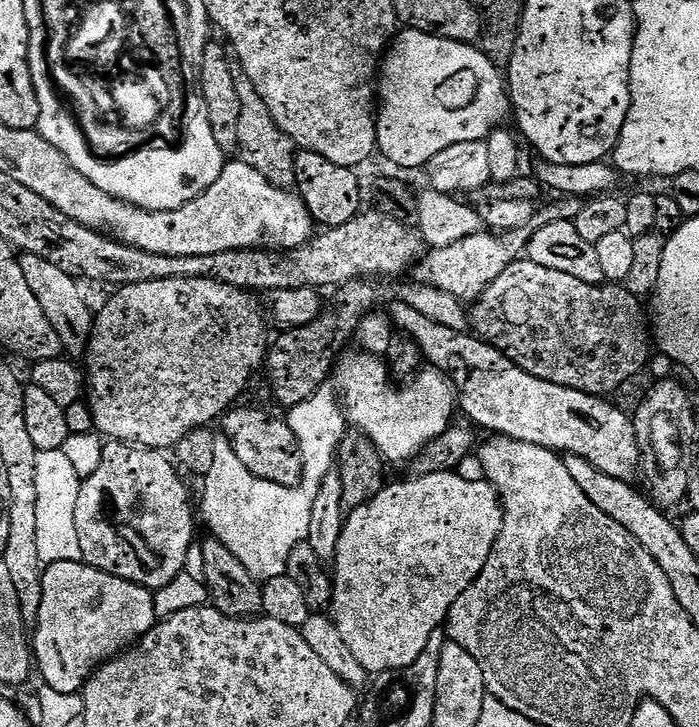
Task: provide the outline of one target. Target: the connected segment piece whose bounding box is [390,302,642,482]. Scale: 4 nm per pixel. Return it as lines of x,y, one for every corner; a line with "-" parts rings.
399,302
393,303
390,319
397,333
403,334
409,340
413,340
419,346
423,359
433,368
439,368
447,374
457,393
458,404
477,429
485,428
485,433
514,438
518,442
530,442
557,454
567,454
586,458
602,474
610,474
610,478
635,481
642,472
640,459
640,447
638,446
638,434
636,422
631,415
628,416
616,404
611,404
611,399
602,396
591,396
582,390
570,390
566,386
554,386
554,382
542,382
542,378
534,378
534,374
526,374
506,354
498,351
493,344
480,339
475,334
450,330
450,326
442,326
439,322
433,322
431,318
425,318
418,314
410,306

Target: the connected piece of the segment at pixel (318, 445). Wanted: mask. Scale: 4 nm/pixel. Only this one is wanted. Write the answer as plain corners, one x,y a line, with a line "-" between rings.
325,386
315,392
306,402
294,406
286,416
290,430
294,430
294,438
302,446
304,458
304,476
297,488
278,486
274,482
266,482
254,474
242,464
242,458
232,449
232,444
223,434
217,435
214,442
214,466
210,474
203,477
204,484
204,520
215,539
224,543
228,550
233,551
238,562
250,570
250,574
258,581
266,581
270,578
278,578
288,571
290,562
290,550
294,546
305,543
310,530
310,514
314,511
314,500
318,498
318,492
322,486
326,474
334,471
334,465
338,460
341,444
346,439
346,413
342,407
341,397
337,389

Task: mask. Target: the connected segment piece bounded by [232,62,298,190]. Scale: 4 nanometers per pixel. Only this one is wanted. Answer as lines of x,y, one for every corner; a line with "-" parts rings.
233,63
232,73
234,74
234,87
237,88
238,98
242,101
242,111
238,121
239,159
254,166
254,170
258,170
258,174
262,174
266,182
279,188
295,189
296,153
298,151
295,142
290,138
290,134
286,134
286,130
278,126
278,122
274,122
274,114
266,110
266,102
262,102
262,94
254,90
254,82
246,78
240,63

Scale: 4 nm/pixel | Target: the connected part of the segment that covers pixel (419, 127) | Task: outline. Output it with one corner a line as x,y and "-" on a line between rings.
404,28
383,57
382,71
378,76
376,146
379,155
384,155
400,168
423,169
434,154
458,146
458,142
487,141
488,135
505,123
504,115
511,112
512,102
505,77
479,47

